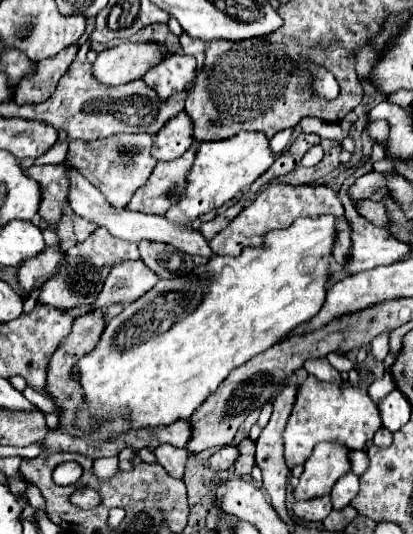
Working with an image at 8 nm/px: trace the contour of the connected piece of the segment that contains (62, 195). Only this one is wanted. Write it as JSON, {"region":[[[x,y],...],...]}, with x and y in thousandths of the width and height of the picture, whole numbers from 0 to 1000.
{"region":[[[160,303],[131,307],[131,311],[73,311],[58,318],[68,333],[97,345],[92,401],[121,423],[136,423],[136,416],[150,408],[150,386],[165,382],[160,378],[165,337],[155,333],[155,318],[165,318]]]}

